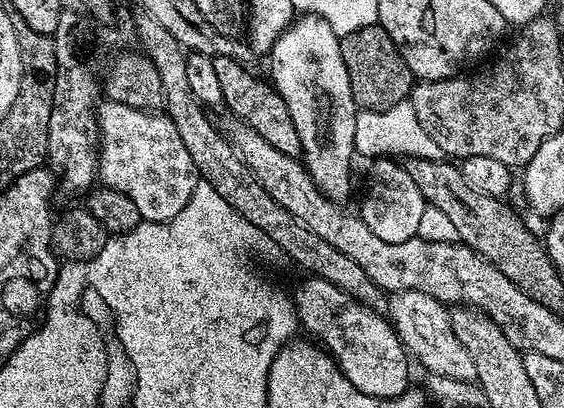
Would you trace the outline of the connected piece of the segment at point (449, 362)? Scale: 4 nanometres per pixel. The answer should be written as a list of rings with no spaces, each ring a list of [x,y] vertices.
[[[400,290],[389,298],[389,321],[399,333],[399,339],[409,349],[412,359],[415,358],[424,366],[427,374],[451,377],[453,380],[468,382],[475,378],[473,356],[457,340],[457,332],[451,323],[451,310],[438,302],[432,294],[416,290]]]

